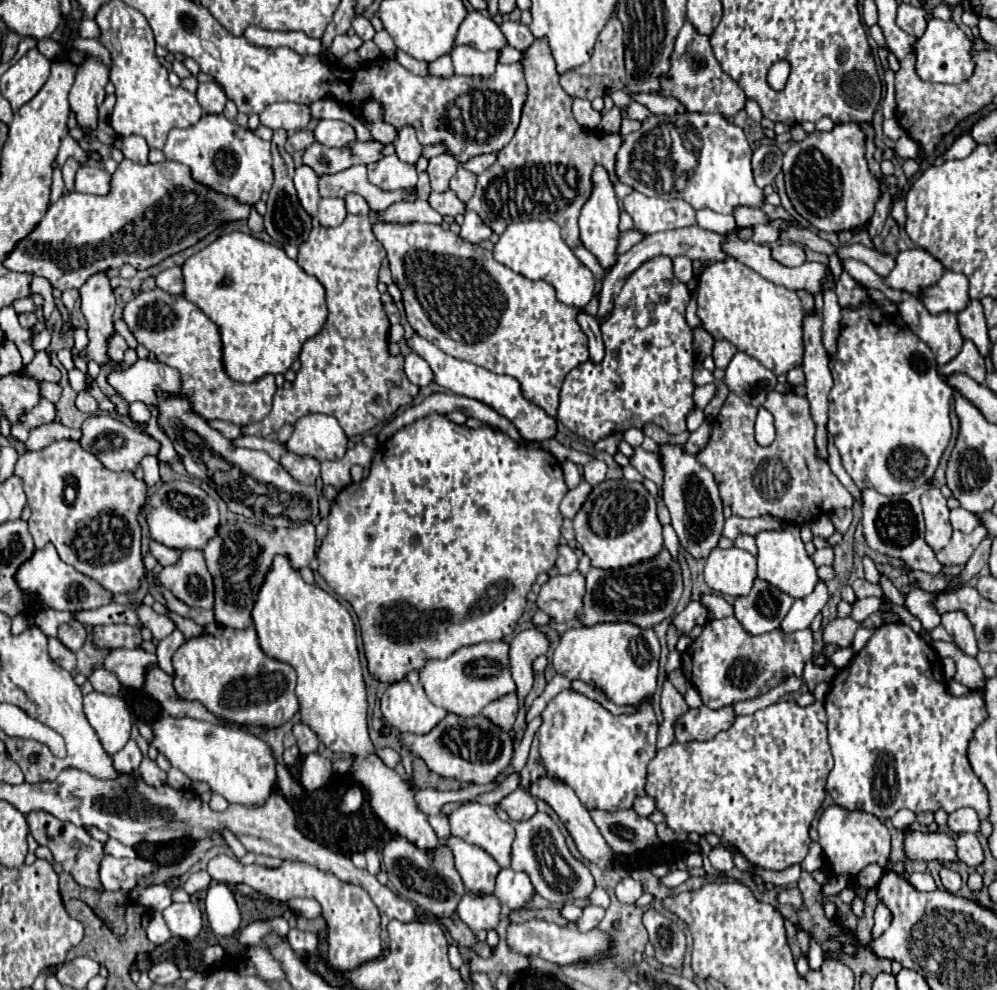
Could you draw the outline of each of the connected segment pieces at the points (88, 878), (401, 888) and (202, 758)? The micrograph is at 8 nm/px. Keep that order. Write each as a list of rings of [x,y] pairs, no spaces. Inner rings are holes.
[[[34,810],[30,814],[26,814],[28,818],[28,824],[30,824],[30,834],[34,836],[34,840],[46,848],[50,848],[52,856],[56,862],[60,862],[64,866],[66,872],[72,874],[72,878],[84,886],[84,888],[90,888],[90,890],[102,890],[102,884],[100,884],[100,878],[98,878],[98,868],[100,868],[100,862],[102,858],[106,856],[104,852],[104,844],[94,840],[86,828],[80,828],[80,826],[74,826],[72,822],[60,822],[58,818],[54,818],[52,814],[44,812],[44,810]],[[86,848],[88,848],[88,860],[86,860]]]
[[[394,838],[390,840],[384,850],[382,858],[386,864],[386,872],[390,878],[390,884],[394,886],[396,894],[404,900],[410,900],[424,908],[426,912],[438,916],[438,918],[452,918],[456,912],[456,906],[460,898],[464,896],[464,882],[454,866],[452,850],[442,844],[432,854],[428,850],[418,848],[414,842],[406,838]]]
[[[162,716],[152,726],[152,742],[160,754],[164,754],[170,764],[182,770],[190,780],[208,782],[212,792],[224,796],[228,802],[240,802],[252,806],[264,802],[276,784],[276,760],[266,742],[242,728],[218,726],[192,718]]]

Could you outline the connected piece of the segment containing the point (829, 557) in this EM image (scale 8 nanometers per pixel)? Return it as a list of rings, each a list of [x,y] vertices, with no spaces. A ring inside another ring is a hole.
[[[826,546],[826,548],[820,548],[820,550],[816,550],[814,554],[812,554],[812,562],[816,564],[816,566],[822,566],[822,564],[832,564],[832,560],[834,560],[834,554],[832,554],[832,548],[830,546]]]

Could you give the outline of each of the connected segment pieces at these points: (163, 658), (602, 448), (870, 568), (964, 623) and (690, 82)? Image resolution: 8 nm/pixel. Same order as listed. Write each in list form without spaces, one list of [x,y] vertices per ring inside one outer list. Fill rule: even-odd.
[[[175,628],[173,633],[159,641],[156,647],[158,666],[160,666],[162,670],[166,670],[170,676],[172,676],[172,662],[170,662],[170,656],[172,656],[184,642],[185,638],[183,634]]]
[[[610,434],[606,440],[598,440],[598,442],[594,444],[594,450],[598,450],[598,452],[608,452],[610,456],[614,456],[614,454],[618,454],[618,446],[620,446],[622,440],[624,440],[622,434]]]
[[[864,556],[864,558],[862,558],[862,562],[864,562],[864,574],[866,574],[866,580],[868,580],[868,582],[872,582],[872,584],[878,584],[880,574],[878,574],[878,568],[876,568],[874,560],[872,560],[872,558],[868,558],[868,556]]]
[[[950,610],[942,614],[942,626],[948,630],[948,634],[954,638],[956,646],[968,654],[968,656],[976,656],[978,646],[976,646],[976,638],[974,638],[974,628],[966,616],[966,612],[962,610]]]
[[[686,22],[676,38],[674,54],[672,54],[672,70],[668,82],[664,82],[664,90],[660,92],[664,96],[676,96],[686,112],[718,112],[726,118],[738,114],[744,108],[746,94],[744,90],[722,70],[718,60],[714,58],[714,52],[710,48],[710,38],[696,34],[694,26]],[[720,78],[722,86],[720,90],[714,90],[712,80]]]

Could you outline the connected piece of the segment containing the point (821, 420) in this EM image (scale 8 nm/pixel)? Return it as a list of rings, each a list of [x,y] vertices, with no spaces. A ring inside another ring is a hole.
[[[818,292],[816,296],[816,318],[804,318],[804,374],[806,374],[806,398],[810,402],[810,414],[816,424],[816,454],[820,460],[828,460],[828,432],[826,432],[826,422],[828,422],[828,392],[832,390],[832,374],[828,366],[828,352],[822,346],[822,294]]]

